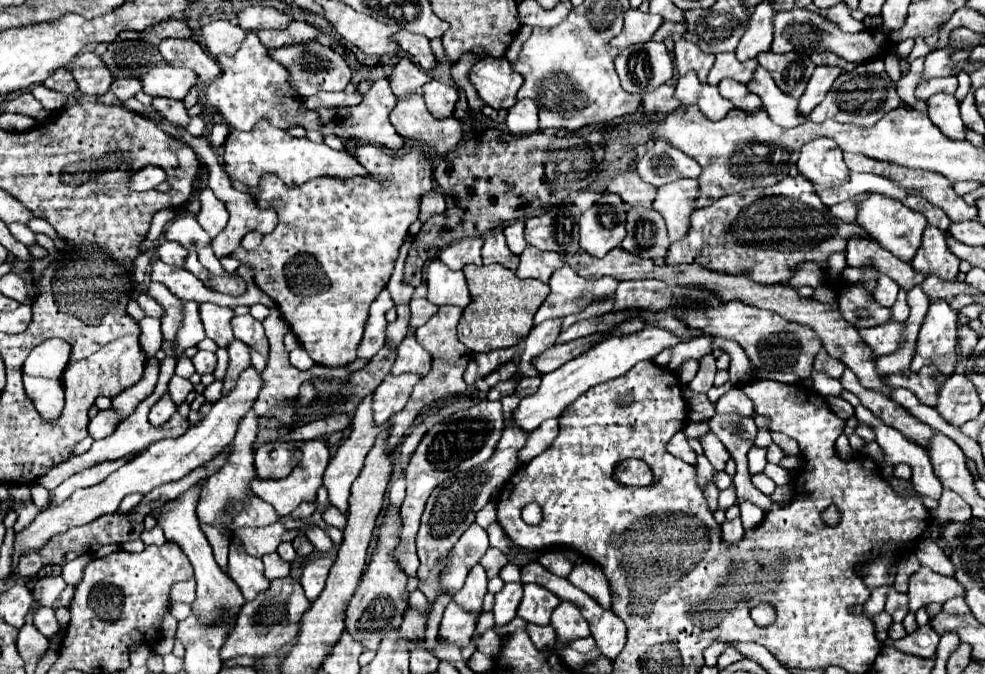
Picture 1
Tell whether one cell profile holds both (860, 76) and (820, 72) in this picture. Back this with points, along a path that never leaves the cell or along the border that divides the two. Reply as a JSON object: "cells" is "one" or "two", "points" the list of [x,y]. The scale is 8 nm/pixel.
{"cells":"two","points":[[807,119],[809,113],[825,99],[834,82],[844,72]]}

